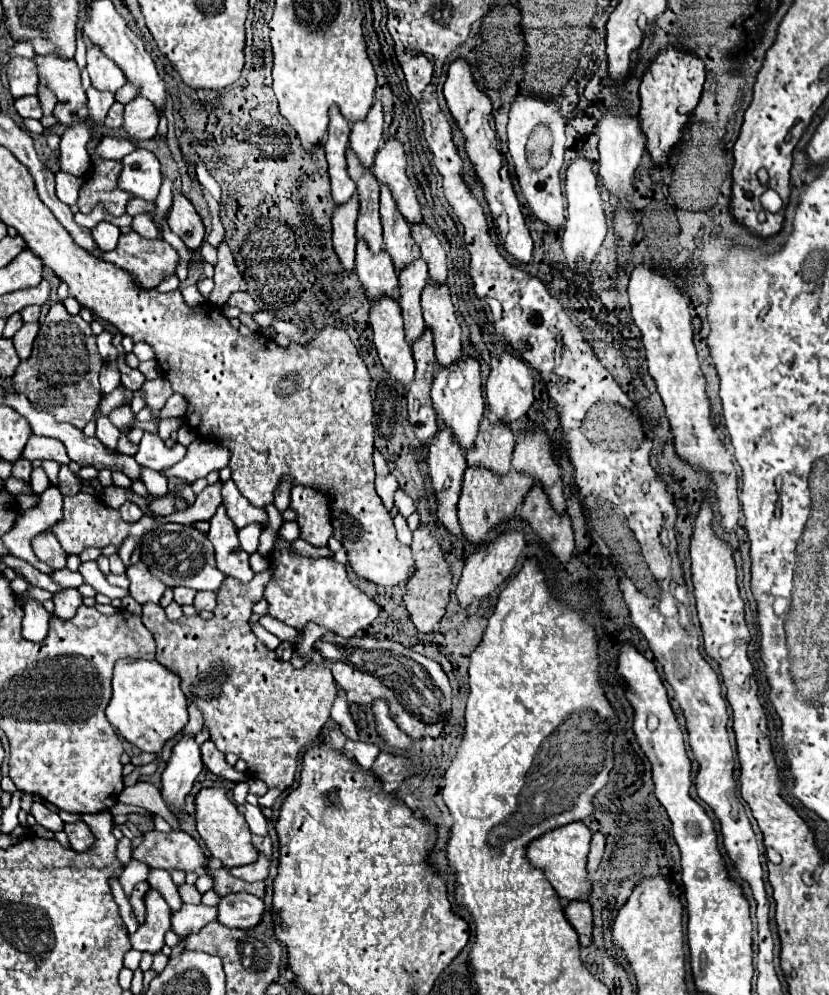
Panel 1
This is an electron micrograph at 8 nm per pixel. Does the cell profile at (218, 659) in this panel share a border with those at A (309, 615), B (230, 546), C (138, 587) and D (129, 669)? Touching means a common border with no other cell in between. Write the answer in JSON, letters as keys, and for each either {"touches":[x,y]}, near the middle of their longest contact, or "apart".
{"A":{"touches":[270,577]},"B":{"touches":[238,579]},"C":{"touches":[150,602]},"D":{"touches":[176,675]}}

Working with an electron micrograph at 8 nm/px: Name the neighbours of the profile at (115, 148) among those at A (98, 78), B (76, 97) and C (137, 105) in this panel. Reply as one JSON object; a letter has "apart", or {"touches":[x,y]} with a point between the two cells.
{"A":"apart","B":"apart","C":{"touches":[131,140]}}

